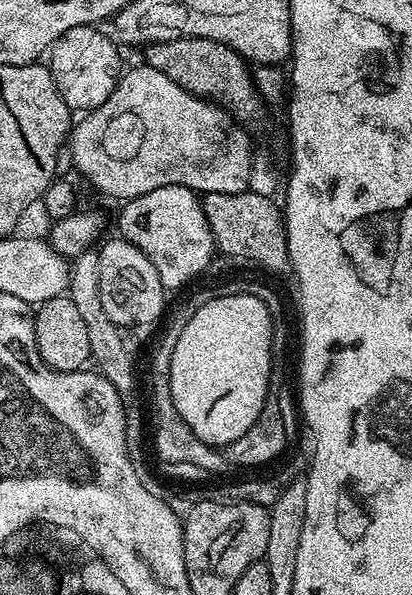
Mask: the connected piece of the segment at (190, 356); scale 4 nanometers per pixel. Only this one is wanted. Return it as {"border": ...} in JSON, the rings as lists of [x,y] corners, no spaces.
{"border":[[[235,290],[229,294],[230,296],[215,294],[210,302],[204,303],[200,310],[196,310],[196,314],[192,314],[192,318],[188,318],[188,326],[184,326],[184,331],[181,332],[179,340],[176,341],[170,359],[170,397],[180,414],[180,418],[184,418],[184,422],[188,422],[188,426],[192,430],[192,434],[196,434],[196,438],[200,438],[205,444],[215,446],[225,446],[236,442],[236,438],[240,438],[240,434],[244,434],[244,430],[248,430],[248,426],[252,426],[252,422],[256,422],[260,410],[266,404],[266,394],[272,388],[272,384],[270,384],[270,360],[272,360],[273,330],[276,327],[276,321],[273,320],[275,317],[261,298],[250,296],[246,292],[238,293]]]}

